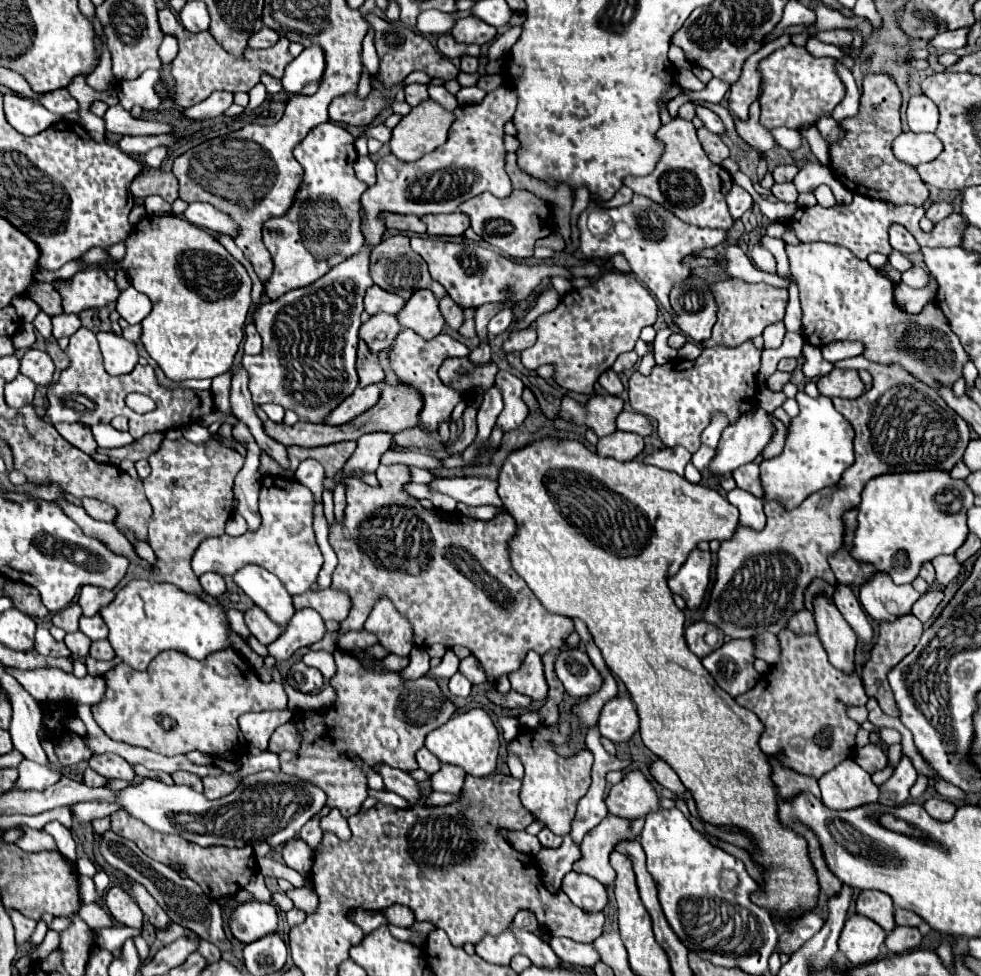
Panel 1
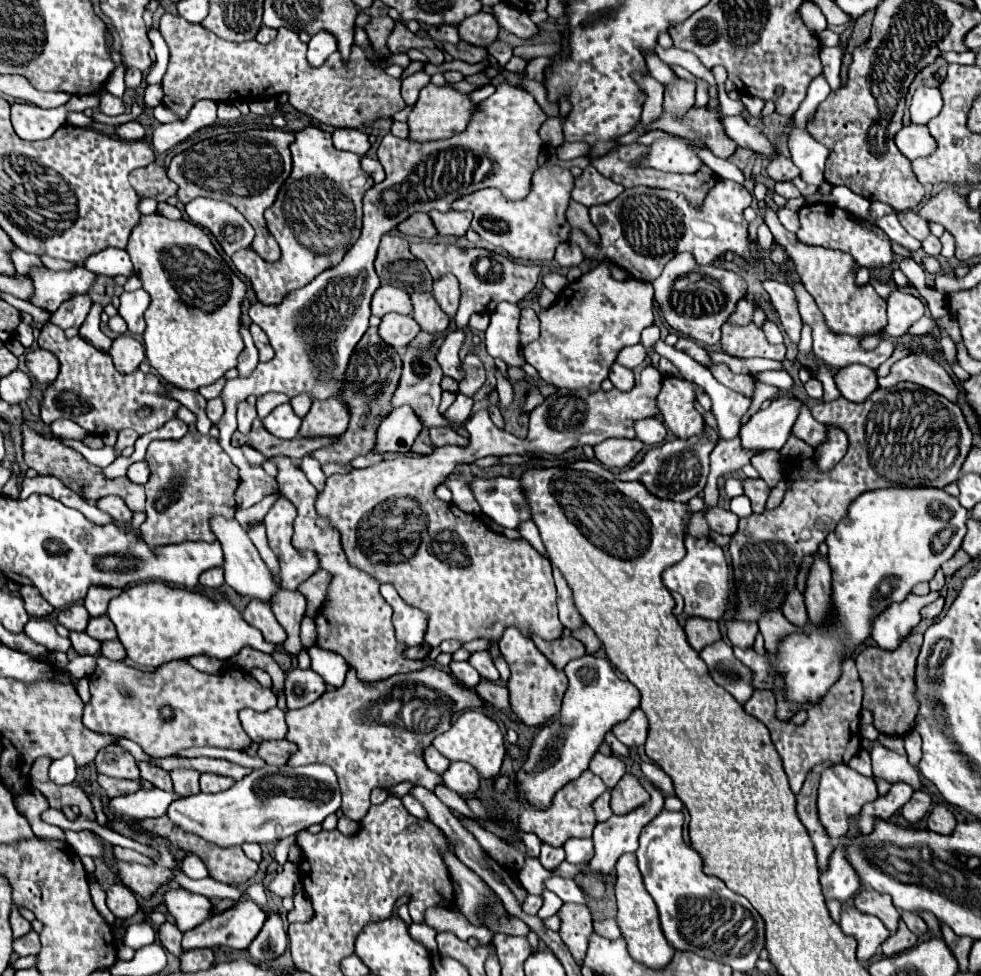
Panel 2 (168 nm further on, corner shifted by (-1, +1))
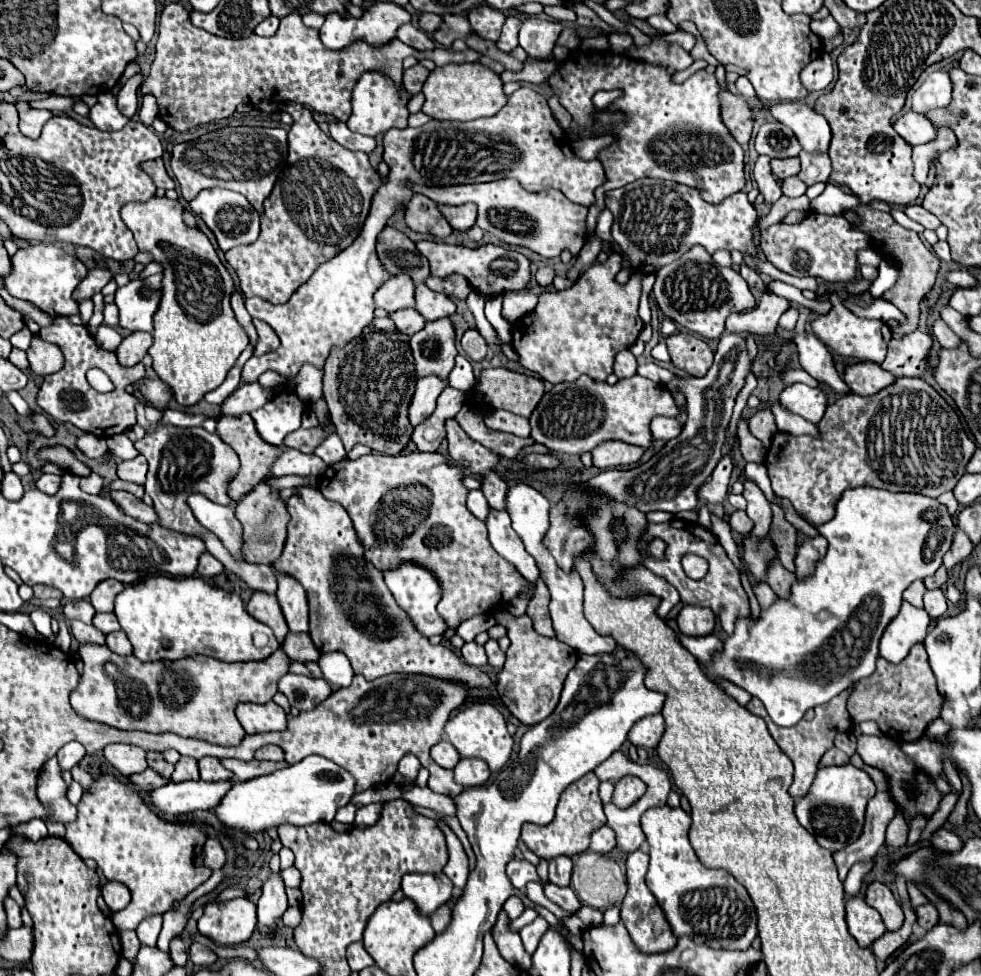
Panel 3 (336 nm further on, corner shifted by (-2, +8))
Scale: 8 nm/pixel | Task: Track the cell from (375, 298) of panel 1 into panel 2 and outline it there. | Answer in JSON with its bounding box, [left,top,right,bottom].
[372,286,412,316]

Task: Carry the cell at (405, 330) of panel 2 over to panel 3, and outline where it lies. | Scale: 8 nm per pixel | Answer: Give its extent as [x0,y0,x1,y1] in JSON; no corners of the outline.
[389,309,425,337]

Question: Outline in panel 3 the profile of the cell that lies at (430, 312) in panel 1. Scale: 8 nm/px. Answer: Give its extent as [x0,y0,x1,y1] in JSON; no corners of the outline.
[415,285,455,321]

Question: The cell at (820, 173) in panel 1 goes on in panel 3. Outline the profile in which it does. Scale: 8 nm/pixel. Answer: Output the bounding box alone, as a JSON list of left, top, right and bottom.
[771,101,831,153]

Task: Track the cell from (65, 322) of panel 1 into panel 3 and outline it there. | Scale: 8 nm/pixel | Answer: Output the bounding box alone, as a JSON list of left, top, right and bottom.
[73,269,111,303]

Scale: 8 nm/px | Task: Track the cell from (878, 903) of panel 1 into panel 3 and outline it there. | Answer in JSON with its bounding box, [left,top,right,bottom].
[865,881,903,931]

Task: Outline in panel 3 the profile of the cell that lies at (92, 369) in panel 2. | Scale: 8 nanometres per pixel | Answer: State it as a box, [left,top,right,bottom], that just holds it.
[37,317,145,437]

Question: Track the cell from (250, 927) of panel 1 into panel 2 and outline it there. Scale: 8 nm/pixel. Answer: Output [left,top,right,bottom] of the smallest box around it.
[182,900,266,950]

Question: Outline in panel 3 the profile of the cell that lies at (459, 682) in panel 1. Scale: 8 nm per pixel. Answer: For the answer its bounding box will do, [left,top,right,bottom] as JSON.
[461,641,487,667]

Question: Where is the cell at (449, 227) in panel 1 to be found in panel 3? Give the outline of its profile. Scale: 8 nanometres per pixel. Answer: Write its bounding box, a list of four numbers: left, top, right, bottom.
[437,203,477,231]

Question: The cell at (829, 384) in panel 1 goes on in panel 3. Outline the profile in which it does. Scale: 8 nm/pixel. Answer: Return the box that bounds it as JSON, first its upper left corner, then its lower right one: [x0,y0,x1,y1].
[843,361,895,395]

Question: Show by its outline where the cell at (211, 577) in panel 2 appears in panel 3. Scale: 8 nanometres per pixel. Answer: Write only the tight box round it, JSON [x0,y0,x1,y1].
[197,553,223,577]

